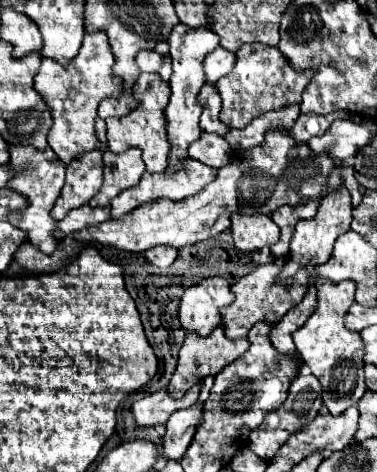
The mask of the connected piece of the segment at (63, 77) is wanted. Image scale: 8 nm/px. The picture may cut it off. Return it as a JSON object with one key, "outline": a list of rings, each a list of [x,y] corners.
{"outline":[[[101,32],[85,34],[83,46],[79,54],[71,60],[71,64],[65,68],[59,62],[51,58],[43,58],[41,68],[35,76],[35,90],[41,94],[45,104],[51,110],[53,126],[47,134],[47,144],[51,144],[53,152],[69,164],[79,152],[89,152],[97,148],[99,140],[95,136],[95,118],[97,118],[97,106],[103,98],[117,98],[121,94],[121,80],[113,78],[111,66],[113,66],[113,54],[109,50],[107,36]]]}

